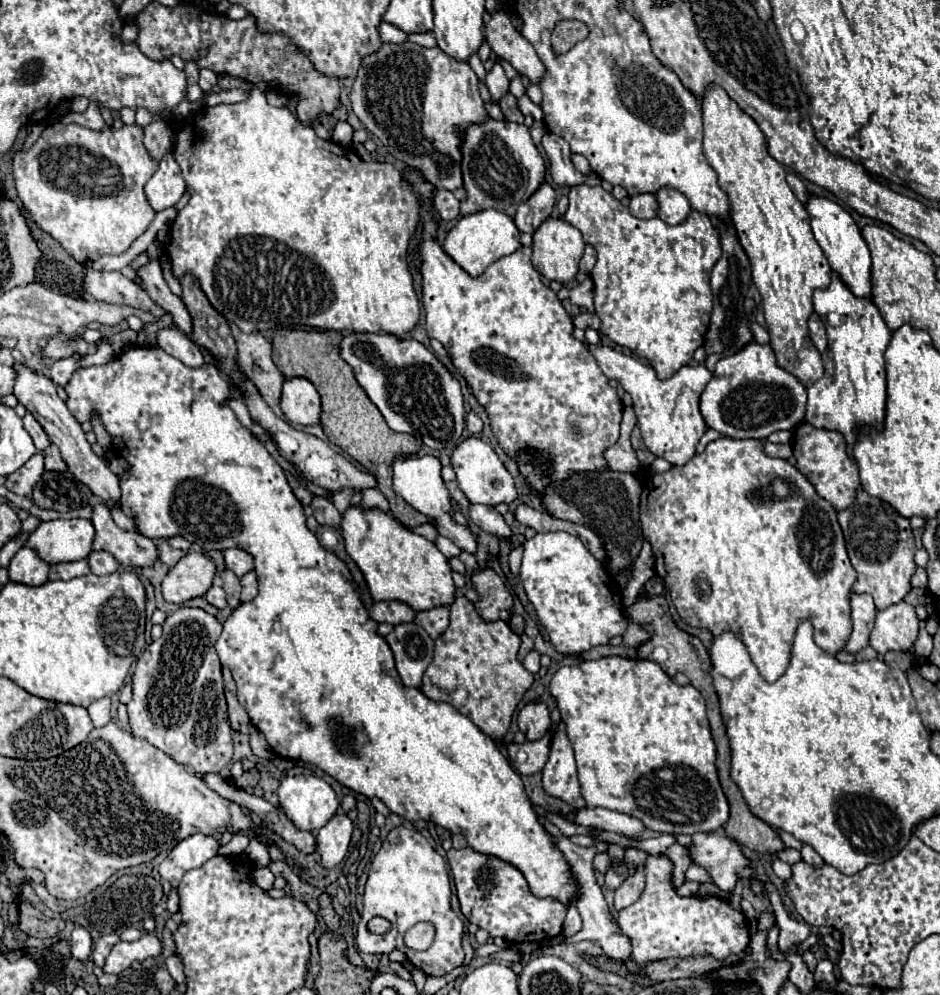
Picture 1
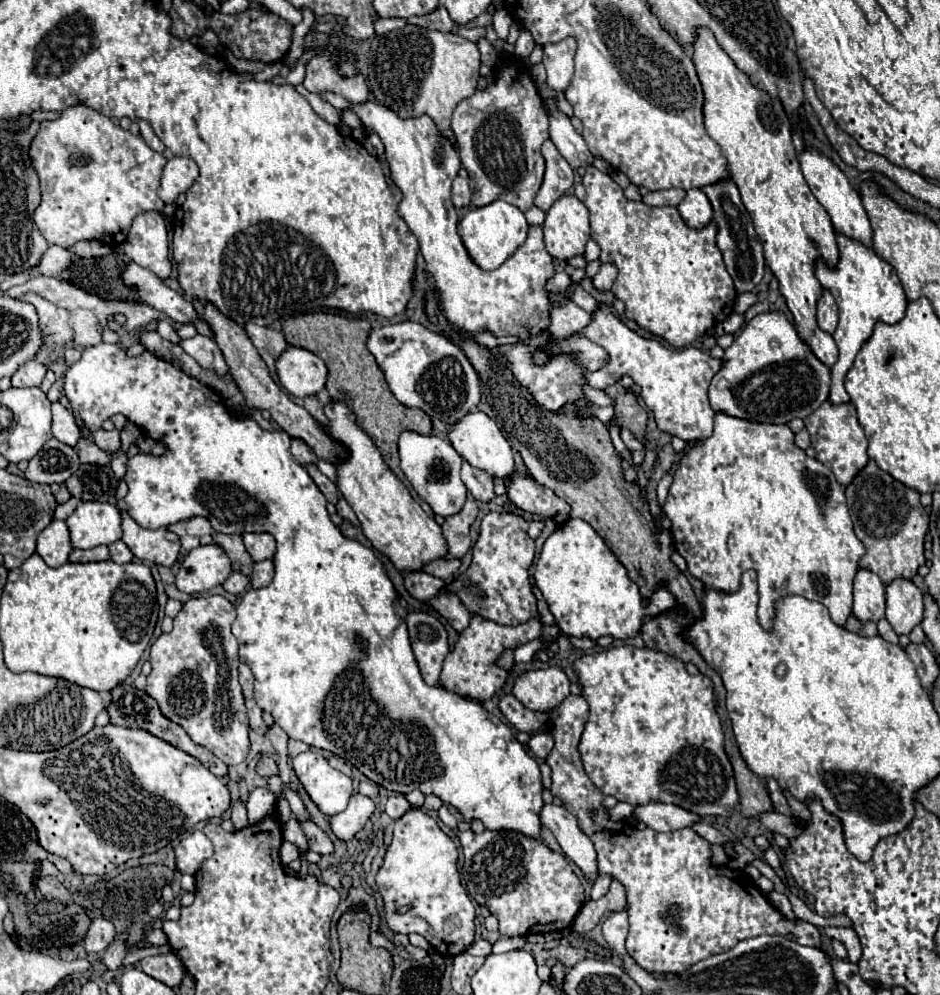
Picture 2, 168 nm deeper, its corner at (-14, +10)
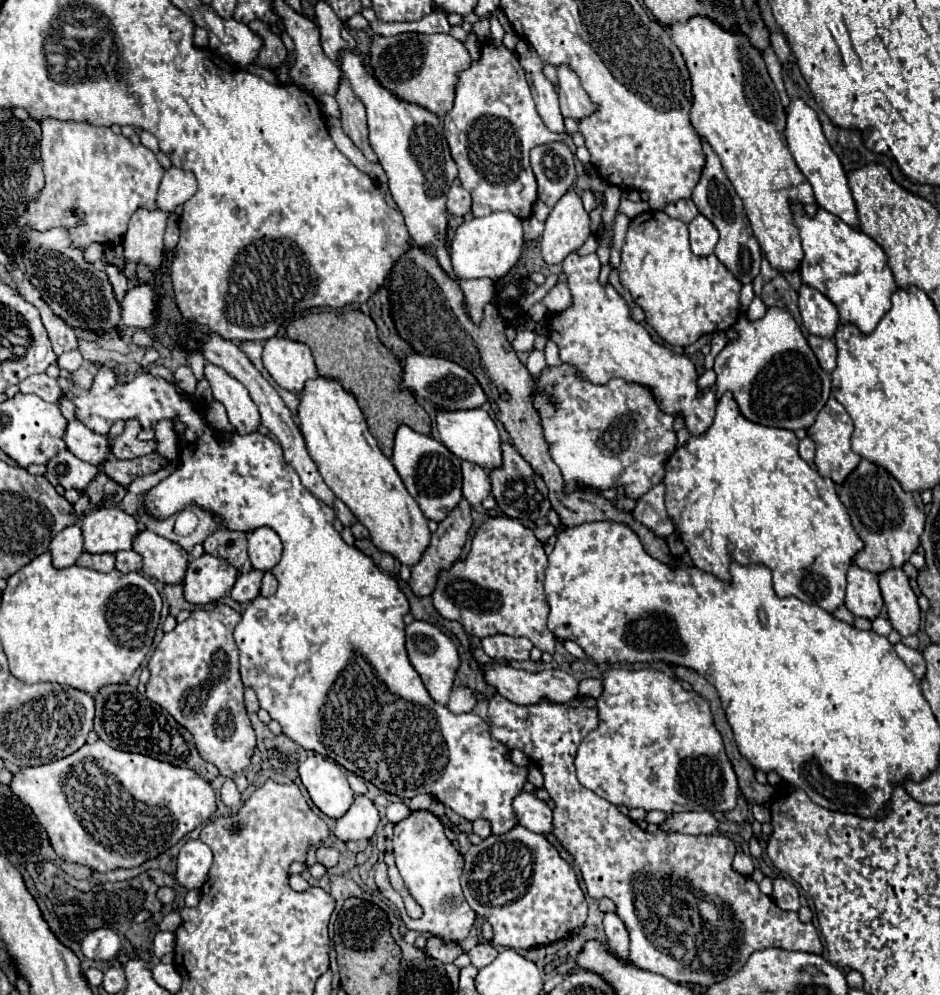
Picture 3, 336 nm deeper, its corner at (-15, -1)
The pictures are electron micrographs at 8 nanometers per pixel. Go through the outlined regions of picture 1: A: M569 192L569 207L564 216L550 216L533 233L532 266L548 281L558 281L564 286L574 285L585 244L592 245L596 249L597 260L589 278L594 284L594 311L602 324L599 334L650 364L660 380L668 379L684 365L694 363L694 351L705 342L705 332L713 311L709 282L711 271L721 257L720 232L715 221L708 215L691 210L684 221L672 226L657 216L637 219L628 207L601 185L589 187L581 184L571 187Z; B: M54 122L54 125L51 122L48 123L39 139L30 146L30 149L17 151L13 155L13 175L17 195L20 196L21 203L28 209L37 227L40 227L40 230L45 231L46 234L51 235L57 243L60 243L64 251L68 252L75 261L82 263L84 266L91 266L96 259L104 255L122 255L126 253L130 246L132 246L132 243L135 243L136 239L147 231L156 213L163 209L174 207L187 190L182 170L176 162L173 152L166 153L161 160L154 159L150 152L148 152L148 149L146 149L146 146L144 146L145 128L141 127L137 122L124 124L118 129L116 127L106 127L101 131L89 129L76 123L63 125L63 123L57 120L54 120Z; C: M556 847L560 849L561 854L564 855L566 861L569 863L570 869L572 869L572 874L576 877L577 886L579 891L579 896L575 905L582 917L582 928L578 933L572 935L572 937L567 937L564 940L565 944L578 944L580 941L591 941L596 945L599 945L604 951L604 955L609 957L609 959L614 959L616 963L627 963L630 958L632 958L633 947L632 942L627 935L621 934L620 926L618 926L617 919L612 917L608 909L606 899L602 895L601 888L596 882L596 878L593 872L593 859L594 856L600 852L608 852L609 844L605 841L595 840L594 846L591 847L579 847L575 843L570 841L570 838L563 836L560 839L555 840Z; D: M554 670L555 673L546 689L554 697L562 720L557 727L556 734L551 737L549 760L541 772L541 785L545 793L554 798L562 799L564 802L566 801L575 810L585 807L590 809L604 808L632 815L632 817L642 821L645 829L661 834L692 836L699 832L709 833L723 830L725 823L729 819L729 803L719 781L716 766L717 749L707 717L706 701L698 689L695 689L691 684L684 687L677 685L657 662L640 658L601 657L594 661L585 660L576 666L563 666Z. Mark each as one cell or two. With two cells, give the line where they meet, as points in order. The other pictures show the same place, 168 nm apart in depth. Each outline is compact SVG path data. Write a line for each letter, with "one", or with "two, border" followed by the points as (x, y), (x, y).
A: two, border (559, 217), (569, 222), (579, 232), (585, 243)
B: two, border (159, 160), (155, 171), (143, 185), (145, 197), (149, 205), (156, 212)
C: one
D: two, border (561, 722), (574, 754), (580, 794), (585, 806)

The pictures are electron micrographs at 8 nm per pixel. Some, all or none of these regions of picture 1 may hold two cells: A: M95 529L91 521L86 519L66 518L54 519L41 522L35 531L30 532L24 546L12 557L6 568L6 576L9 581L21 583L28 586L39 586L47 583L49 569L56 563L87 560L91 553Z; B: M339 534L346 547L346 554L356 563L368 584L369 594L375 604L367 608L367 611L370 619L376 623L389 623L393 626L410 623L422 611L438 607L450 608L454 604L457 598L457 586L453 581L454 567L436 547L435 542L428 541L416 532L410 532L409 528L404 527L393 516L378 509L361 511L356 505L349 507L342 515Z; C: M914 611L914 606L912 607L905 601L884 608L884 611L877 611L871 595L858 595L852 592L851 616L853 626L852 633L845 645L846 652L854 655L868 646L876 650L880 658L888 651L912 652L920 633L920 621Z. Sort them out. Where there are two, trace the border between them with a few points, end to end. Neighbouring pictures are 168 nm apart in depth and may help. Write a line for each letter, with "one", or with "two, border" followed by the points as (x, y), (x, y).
A: two, border (24, 546), (31, 548), (50, 565)
B: two, border (375, 602), (379, 600), (400, 600), (406, 603), (416, 614)
C: two, border (877, 611), (869, 634), (869, 645)

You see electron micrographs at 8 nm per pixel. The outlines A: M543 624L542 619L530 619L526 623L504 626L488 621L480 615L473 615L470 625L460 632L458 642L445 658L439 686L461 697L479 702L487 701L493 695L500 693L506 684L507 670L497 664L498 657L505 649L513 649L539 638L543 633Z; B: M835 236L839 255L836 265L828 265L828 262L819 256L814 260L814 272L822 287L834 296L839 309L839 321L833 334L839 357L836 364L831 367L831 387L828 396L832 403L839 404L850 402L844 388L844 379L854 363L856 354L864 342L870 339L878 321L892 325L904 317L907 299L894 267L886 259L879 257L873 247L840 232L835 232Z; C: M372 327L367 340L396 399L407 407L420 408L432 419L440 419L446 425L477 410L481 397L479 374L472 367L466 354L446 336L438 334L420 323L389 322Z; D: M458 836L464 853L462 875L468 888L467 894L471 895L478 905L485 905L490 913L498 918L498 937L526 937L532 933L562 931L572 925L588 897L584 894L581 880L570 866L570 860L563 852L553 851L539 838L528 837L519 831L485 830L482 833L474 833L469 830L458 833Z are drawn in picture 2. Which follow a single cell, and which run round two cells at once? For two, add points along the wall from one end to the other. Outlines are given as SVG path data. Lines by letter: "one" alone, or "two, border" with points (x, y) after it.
A: one
B: one
C: one
D: one

